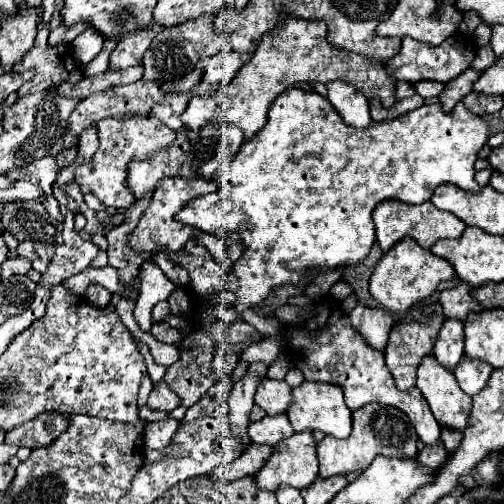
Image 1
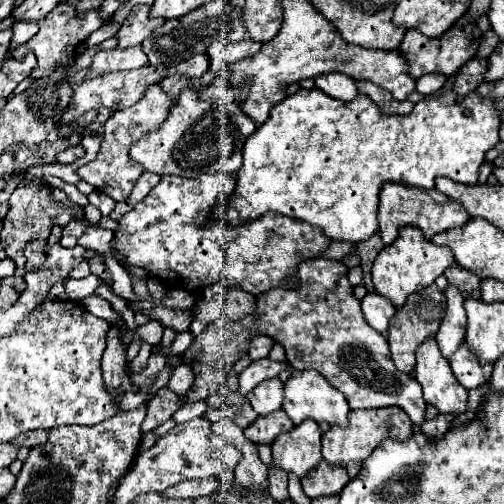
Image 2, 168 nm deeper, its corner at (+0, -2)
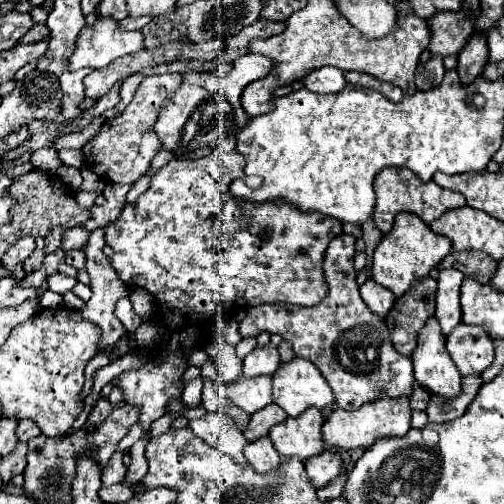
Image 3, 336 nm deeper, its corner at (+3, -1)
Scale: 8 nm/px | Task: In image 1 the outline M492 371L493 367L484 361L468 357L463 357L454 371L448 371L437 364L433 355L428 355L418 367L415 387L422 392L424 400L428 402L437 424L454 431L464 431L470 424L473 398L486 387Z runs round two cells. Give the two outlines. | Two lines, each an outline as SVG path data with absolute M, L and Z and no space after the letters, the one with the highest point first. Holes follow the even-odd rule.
M433 355L420 363L415 383L442 427L464 431L471 420L473 398L460 389L453 371L437 364Z
M463 357L453 373L460 389L474 398L486 387L492 371L493 367L485 364L484 361Z

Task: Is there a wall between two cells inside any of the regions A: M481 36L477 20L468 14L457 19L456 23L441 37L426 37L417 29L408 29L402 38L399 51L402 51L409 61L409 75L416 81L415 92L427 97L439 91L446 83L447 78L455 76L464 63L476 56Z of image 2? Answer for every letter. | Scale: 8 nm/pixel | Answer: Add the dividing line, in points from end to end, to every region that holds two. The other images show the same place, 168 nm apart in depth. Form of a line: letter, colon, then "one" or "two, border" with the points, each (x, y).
A: two, border (447, 77), (439, 72), (431, 72), (422, 74), (415, 79)

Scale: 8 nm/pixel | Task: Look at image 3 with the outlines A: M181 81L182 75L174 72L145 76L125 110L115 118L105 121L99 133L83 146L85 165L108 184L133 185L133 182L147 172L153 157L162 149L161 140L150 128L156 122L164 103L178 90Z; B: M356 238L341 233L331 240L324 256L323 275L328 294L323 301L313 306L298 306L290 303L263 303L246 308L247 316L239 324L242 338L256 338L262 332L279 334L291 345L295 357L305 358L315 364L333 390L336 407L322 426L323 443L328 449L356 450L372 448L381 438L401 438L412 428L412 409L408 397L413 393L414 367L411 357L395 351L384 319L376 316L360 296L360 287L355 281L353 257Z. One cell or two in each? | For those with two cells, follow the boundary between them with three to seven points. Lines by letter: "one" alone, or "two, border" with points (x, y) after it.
A: one
B: two, border (407, 397), (390, 397), (382, 394), (354, 410), (342, 409), (337, 406)

